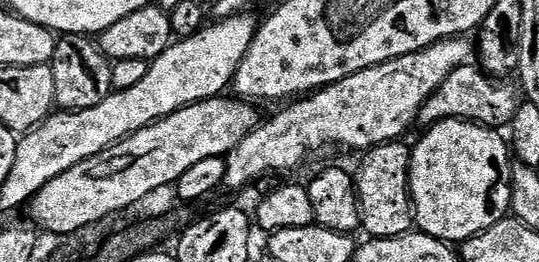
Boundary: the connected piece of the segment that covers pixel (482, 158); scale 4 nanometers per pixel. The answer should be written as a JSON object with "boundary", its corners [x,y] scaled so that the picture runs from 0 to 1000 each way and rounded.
{"boundary":[[[822,454],[816,469],[798,473],[787,500],[792,504],[779,523],[777,550],[768,550],[763,580],[763,767],[770,779],[770,847],[776,878],[801,897],[803,908],[820,912],[829,931],[852,935],[881,897],[891,897],[894,882],[905,882],[915,859],[928,851],[931,836],[942,832],[948,805],[948,630],[952,618],[942,534],[935,519],[931,531],[926,519],[931,511],[924,496],[863,454]]]}

